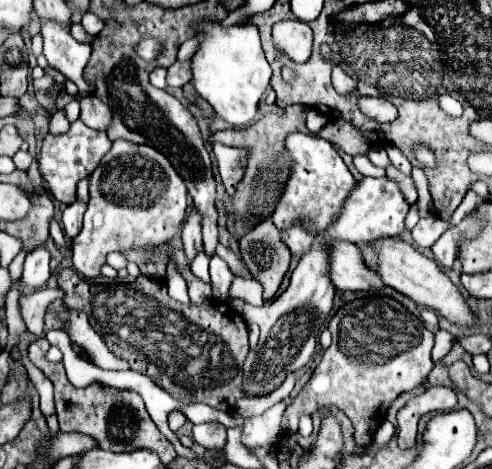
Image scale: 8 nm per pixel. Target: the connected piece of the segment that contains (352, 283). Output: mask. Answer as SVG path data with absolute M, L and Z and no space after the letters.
M346 241L332 247L330 277L340 291L372 291L386 287L380 273L366 267L362 251Z

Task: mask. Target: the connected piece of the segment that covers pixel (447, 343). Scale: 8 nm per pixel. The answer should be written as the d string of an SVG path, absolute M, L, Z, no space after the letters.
M438 331L434 337L434 347L432 347L432 361L440 361L452 347L452 339L454 335L448 331Z

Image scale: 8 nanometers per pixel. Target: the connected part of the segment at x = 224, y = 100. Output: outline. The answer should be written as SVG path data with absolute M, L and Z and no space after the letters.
M202 19L196 25L198 51L192 57L192 85L196 93L206 99L218 117L234 127L246 127L258 109L258 101L268 89L272 69L260 45L258 27L254 23L240 23L224 27L220 21Z

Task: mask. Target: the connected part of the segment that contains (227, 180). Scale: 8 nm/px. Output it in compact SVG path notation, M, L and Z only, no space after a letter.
M214 143L218 171L220 171L220 177L228 195L232 195L236 191L236 185L242 181L242 175L244 175L242 161L248 159L248 153L250 153L248 149L236 149L236 147L226 147L222 143Z

